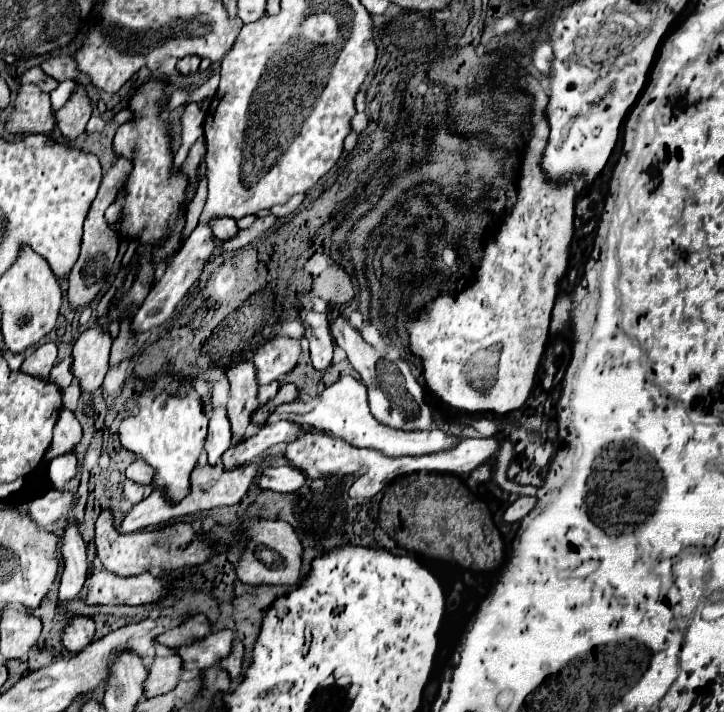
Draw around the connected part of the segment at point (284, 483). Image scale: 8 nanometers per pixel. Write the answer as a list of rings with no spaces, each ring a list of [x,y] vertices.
[[[264,467],[256,479],[256,485],[262,491],[292,493],[304,485],[306,477],[294,467]]]

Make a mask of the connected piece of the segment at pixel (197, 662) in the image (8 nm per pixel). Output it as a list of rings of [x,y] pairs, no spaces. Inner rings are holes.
[[[224,629],[218,633],[210,633],[200,641],[192,641],[192,645],[184,645],[184,649],[174,649],[174,653],[180,655],[184,671],[208,669],[230,653],[232,639],[232,631]]]

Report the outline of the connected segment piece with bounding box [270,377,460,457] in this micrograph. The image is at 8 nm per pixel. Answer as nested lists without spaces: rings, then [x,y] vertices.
[[[342,377],[334,385],[326,387],[314,399],[308,399],[308,401],[294,399],[292,403],[278,405],[276,411],[270,415],[270,419],[272,421],[286,419],[286,421],[292,421],[292,423],[298,423],[298,425],[310,425],[318,431],[326,431],[326,433],[336,435],[336,437],[344,437],[352,445],[378,449],[388,457],[404,457],[404,455],[416,457],[416,455],[424,455],[424,453],[436,453],[436,451],[450,449],[452,445],[456,445],[460,441],[458,437],[446,437],[444,431],[440,431],[440,429],[404,431],[404,429],[394,429],[394,427],[388,427],[388,425],[380,423],[378,419],[372,417],[372,413],[368,409],[366,387],[352,377]]]

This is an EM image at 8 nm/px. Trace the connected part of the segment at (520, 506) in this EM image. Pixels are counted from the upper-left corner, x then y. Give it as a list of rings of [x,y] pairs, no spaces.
[[[518,497],[506,511],[504,521],[506,523],[520,522],[536,505],[536,497]]]

